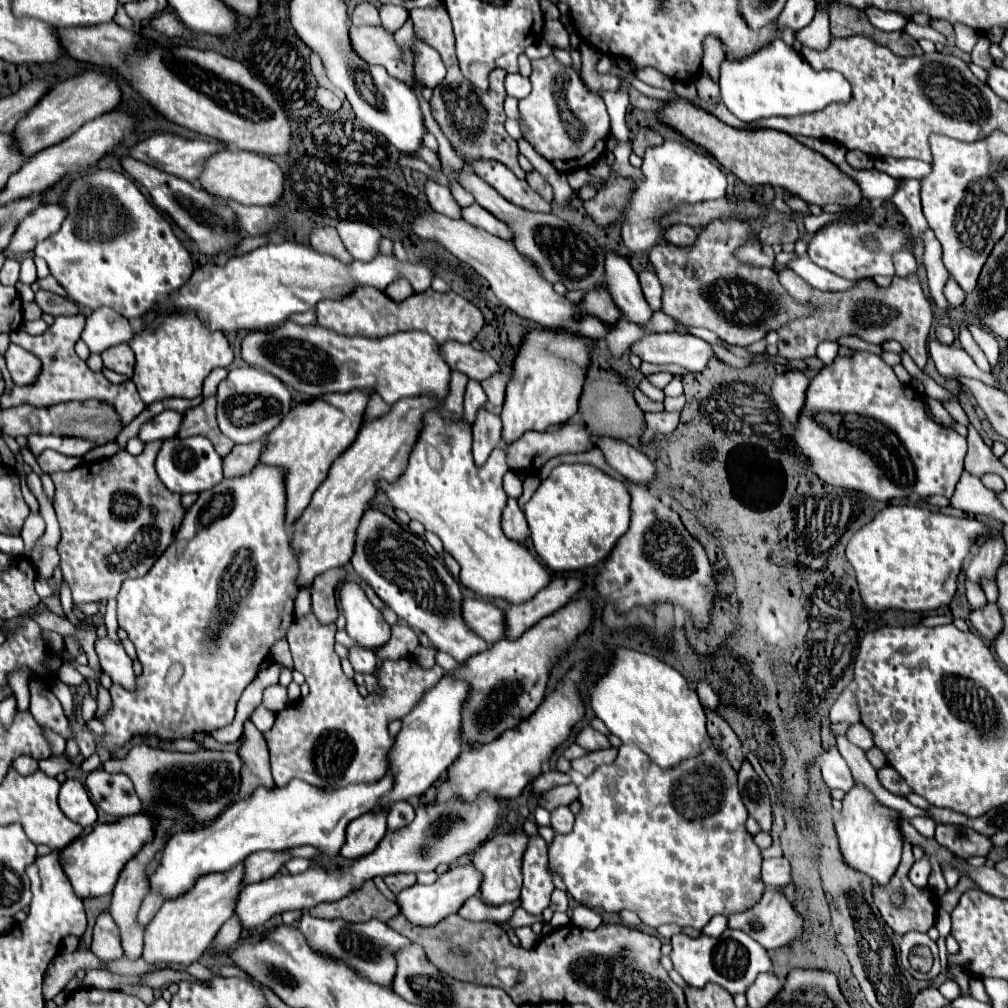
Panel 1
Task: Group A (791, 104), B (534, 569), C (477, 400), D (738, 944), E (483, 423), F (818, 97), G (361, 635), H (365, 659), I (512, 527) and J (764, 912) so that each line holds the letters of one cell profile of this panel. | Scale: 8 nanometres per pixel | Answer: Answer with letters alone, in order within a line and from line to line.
A F
B
C
D
E
G
H
I
J

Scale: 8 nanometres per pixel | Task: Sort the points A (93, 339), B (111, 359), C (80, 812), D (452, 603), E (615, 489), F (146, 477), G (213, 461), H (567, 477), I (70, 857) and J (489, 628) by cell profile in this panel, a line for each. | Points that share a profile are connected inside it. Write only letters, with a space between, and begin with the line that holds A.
A
B
C
D
E H
F
G
I
J

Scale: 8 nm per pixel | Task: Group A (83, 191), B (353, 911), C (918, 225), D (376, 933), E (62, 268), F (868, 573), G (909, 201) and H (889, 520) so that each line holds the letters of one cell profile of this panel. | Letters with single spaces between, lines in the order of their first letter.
A E
B
C G
D
F H

